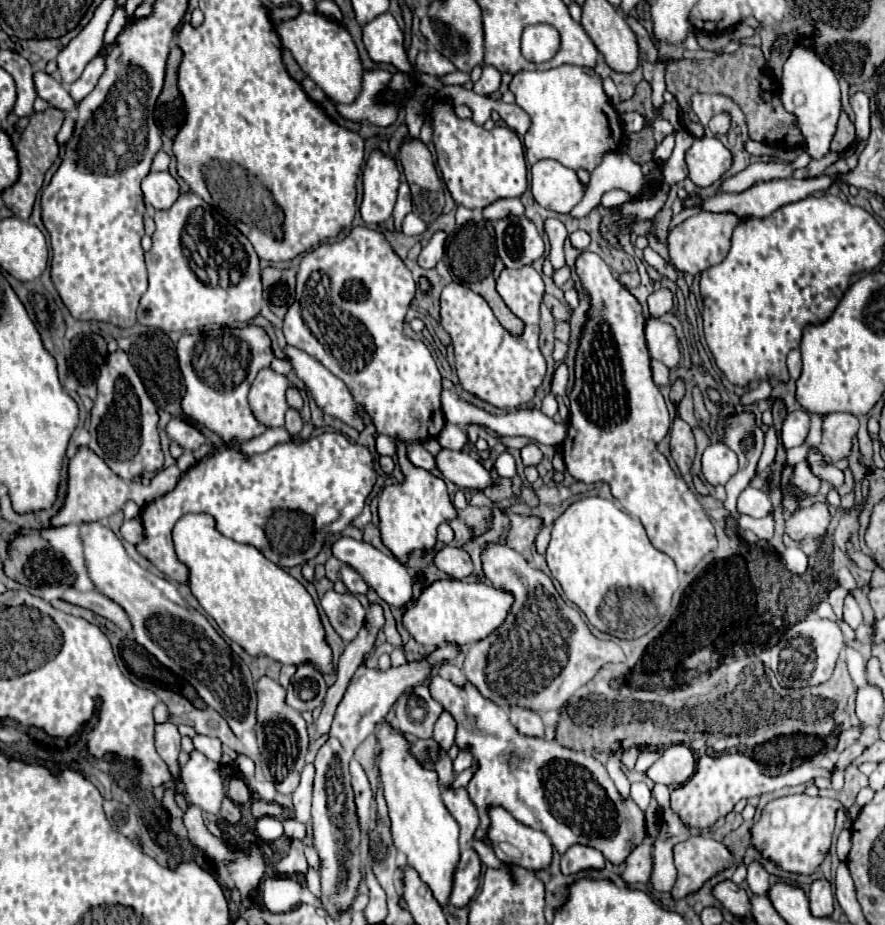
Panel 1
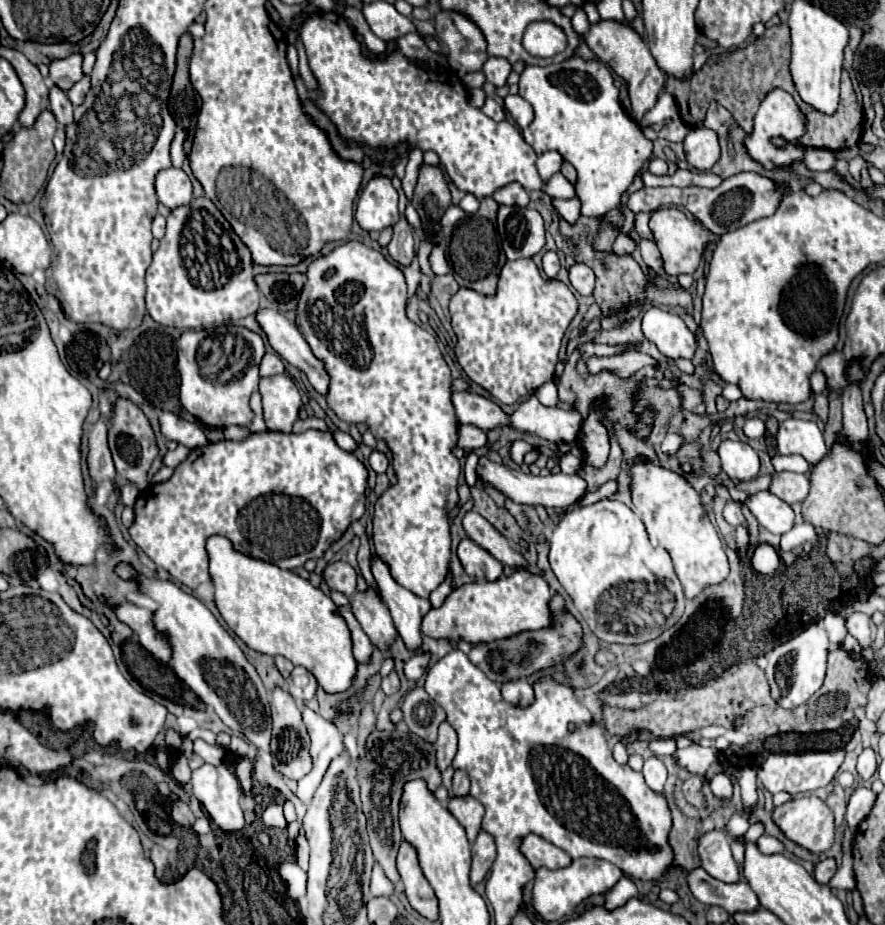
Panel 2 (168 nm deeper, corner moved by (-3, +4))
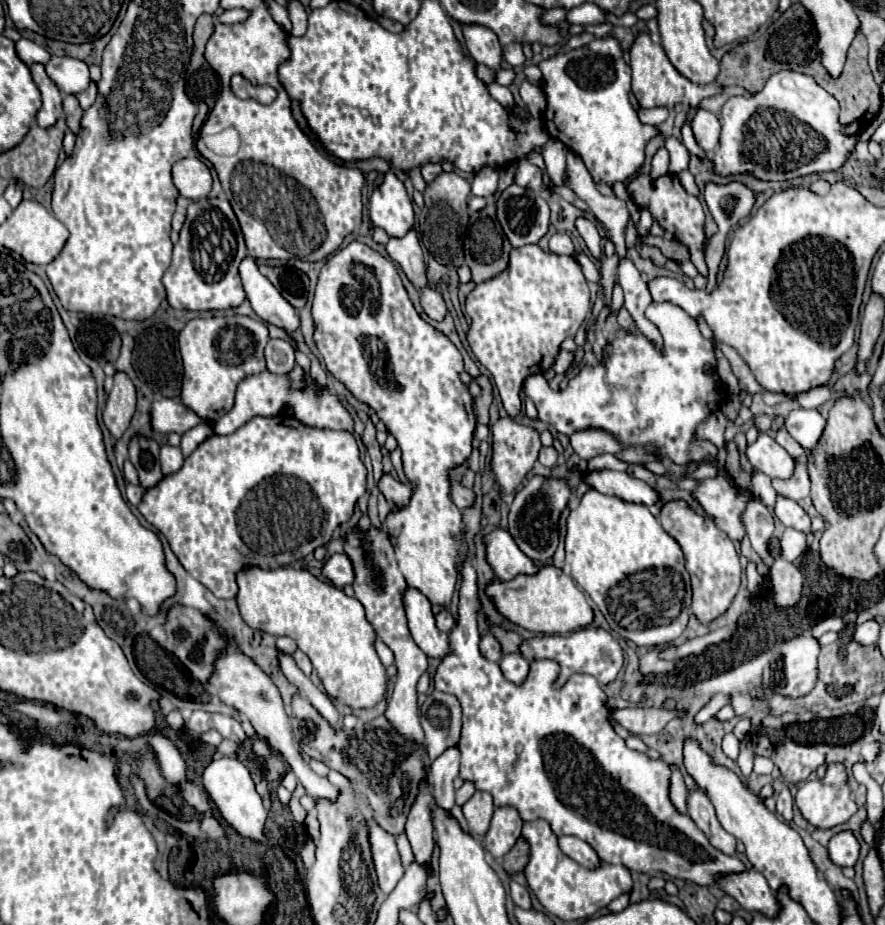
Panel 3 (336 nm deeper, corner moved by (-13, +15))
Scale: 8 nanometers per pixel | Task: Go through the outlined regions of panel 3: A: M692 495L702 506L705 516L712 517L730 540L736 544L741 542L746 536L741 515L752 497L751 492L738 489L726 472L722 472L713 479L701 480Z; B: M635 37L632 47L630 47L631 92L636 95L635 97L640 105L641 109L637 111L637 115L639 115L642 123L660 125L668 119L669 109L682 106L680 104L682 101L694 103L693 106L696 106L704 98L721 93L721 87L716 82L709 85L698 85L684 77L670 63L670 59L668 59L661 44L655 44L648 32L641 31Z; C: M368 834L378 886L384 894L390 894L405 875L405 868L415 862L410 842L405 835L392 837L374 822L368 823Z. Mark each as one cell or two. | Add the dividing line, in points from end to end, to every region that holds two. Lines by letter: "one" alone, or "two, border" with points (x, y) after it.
A: one
B: two, border (641, 108), (659, 105), (669, 108)
C: two, border (397, 838), (395, 841), (396, 847), (401, 865), (404, 868)

